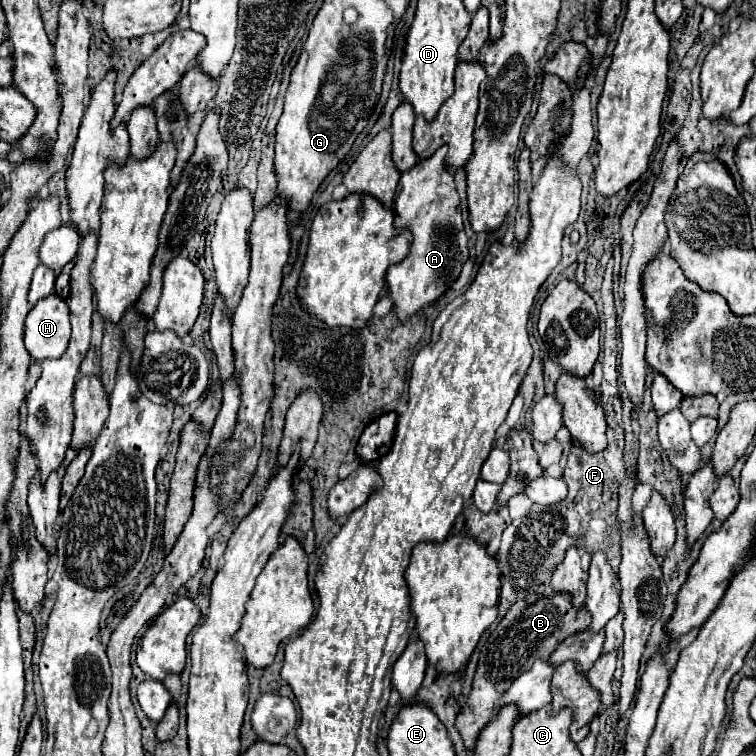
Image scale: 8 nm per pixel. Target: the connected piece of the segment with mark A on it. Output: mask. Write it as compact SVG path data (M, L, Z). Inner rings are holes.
M401 102L399 108L393 112L393 124L391 124L393 160L397 168L403 172L397 186L393 210L397 212L395 226L409 228L413 232L413 244L407 258L403 258L399 264L387 270L387 288L391 292L393 306L401 320L419 312L427 304L435 302L439 296L443 296L457 280L463 264L469 258L467 236L461 220L459 194L455 190L453 174L445 166L447 144L443 144L433 156L419 160L413 150L413 124L415 124L415 112L411 112L411 104Z

